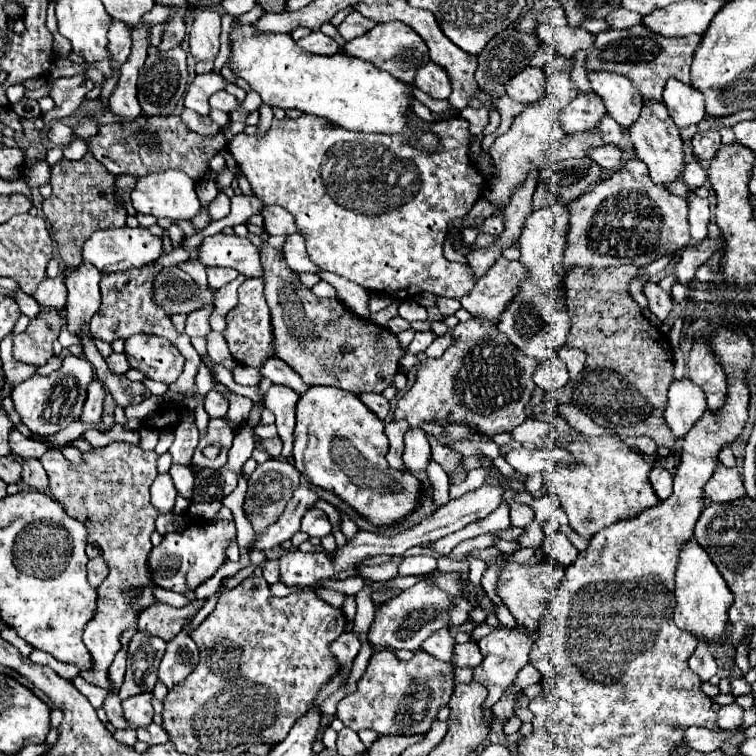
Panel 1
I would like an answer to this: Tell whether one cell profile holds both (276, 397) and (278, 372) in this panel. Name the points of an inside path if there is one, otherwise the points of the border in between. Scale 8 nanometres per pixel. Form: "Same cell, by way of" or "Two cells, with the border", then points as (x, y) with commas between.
Two cells, with the border (273, 384), (290, 387), (291, 390), (294, 390), (296, 391), (296, 393), (300, 394)

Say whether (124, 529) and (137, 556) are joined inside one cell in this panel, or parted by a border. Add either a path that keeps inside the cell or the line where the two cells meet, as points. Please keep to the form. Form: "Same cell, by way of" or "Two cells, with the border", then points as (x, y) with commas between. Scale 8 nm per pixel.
Same cell, by way of (131, 546)

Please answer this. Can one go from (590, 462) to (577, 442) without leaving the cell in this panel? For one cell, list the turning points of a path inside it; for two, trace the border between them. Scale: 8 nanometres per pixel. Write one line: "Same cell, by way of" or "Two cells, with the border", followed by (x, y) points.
Same cell, by way of (587, 451)

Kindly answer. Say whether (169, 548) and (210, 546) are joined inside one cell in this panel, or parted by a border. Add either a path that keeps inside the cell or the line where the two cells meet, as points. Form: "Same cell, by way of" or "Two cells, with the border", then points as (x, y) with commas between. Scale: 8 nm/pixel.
Same cell, by way of (184, 548)

